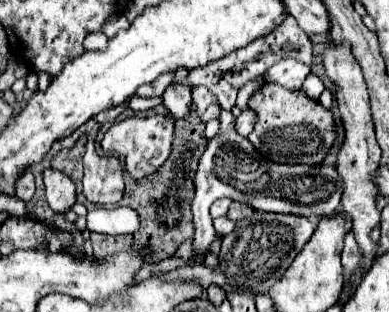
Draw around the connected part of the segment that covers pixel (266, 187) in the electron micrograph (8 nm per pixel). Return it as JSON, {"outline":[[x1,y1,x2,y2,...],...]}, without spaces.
{"outline":[[220,113,220,133,208,141,208,147,200,159,196,171,196,197,192,201,194,215,194,251,206,253,212,239,216,236,213,220,209,214,210,205,216,199,228,197,240,203,248,203,260,211,274,213,294,213,308,219,332,215,340,207,340,197,344,185,340,185,340,175,332,165,278,165,266,161,256,153,246,137,240,137,234,129,234,115]]}

